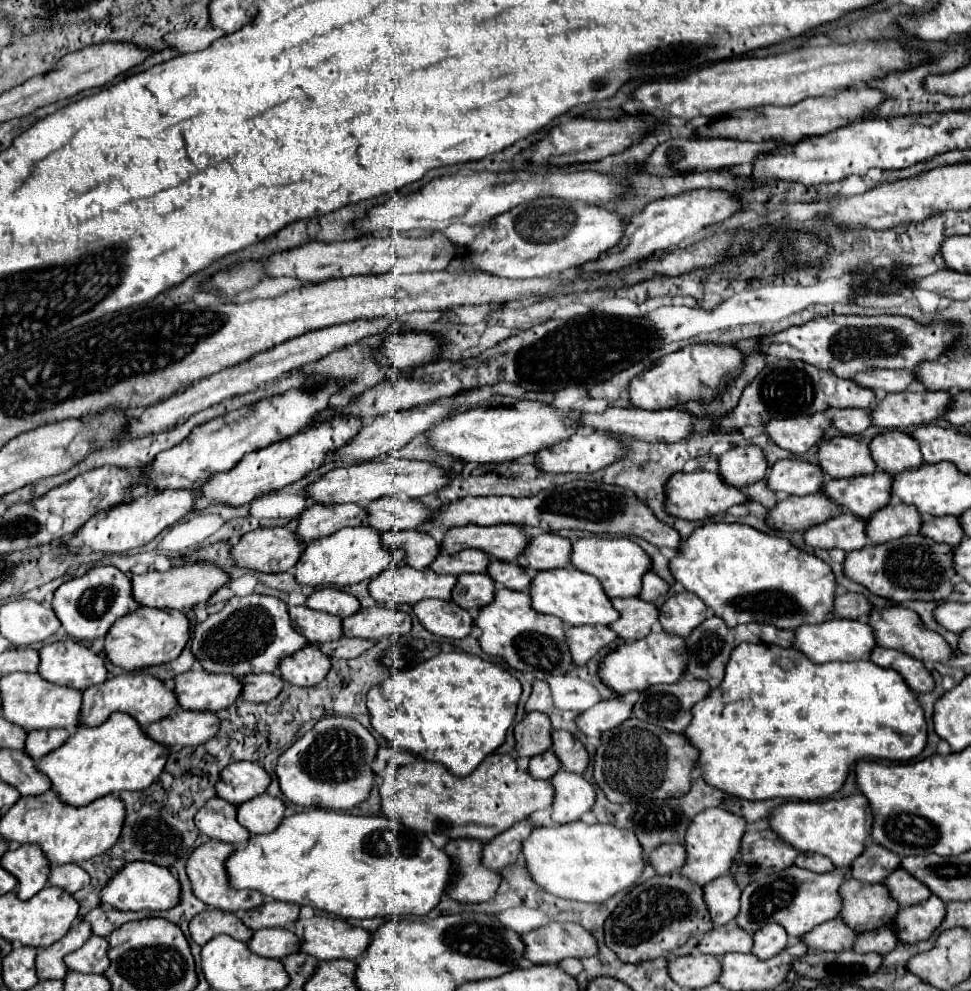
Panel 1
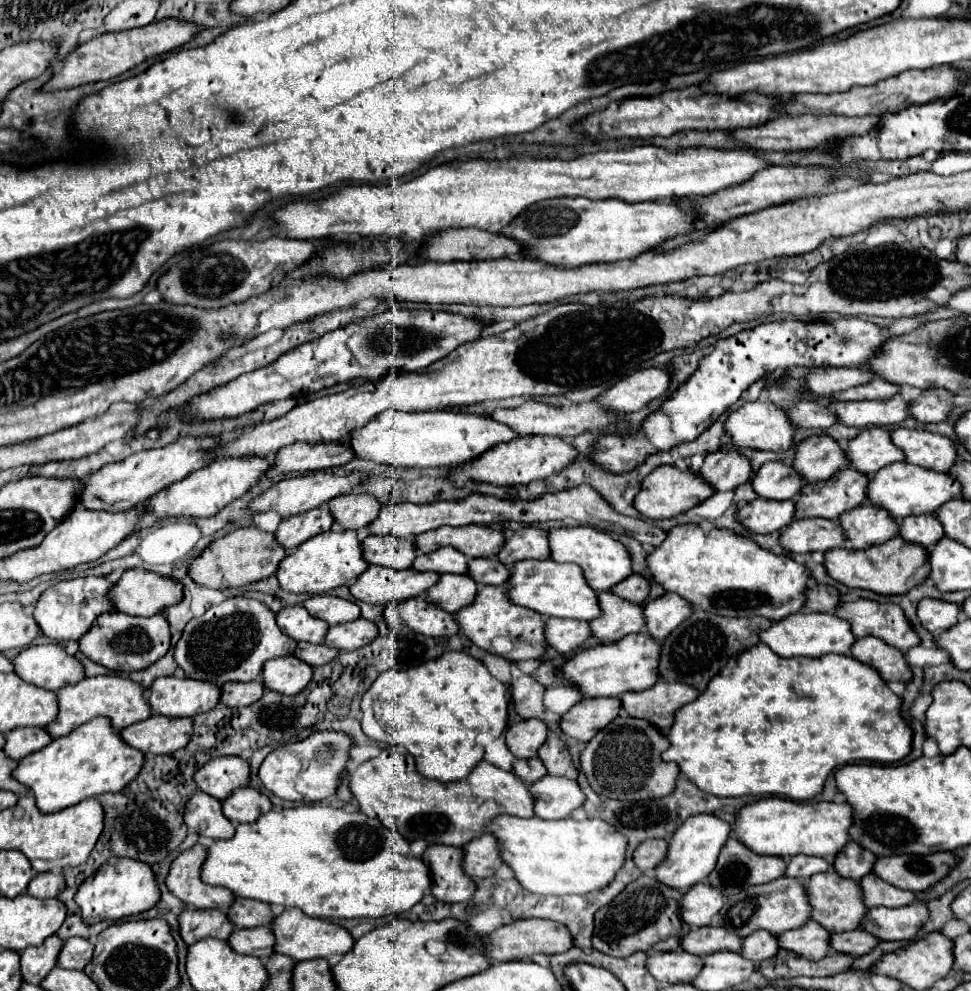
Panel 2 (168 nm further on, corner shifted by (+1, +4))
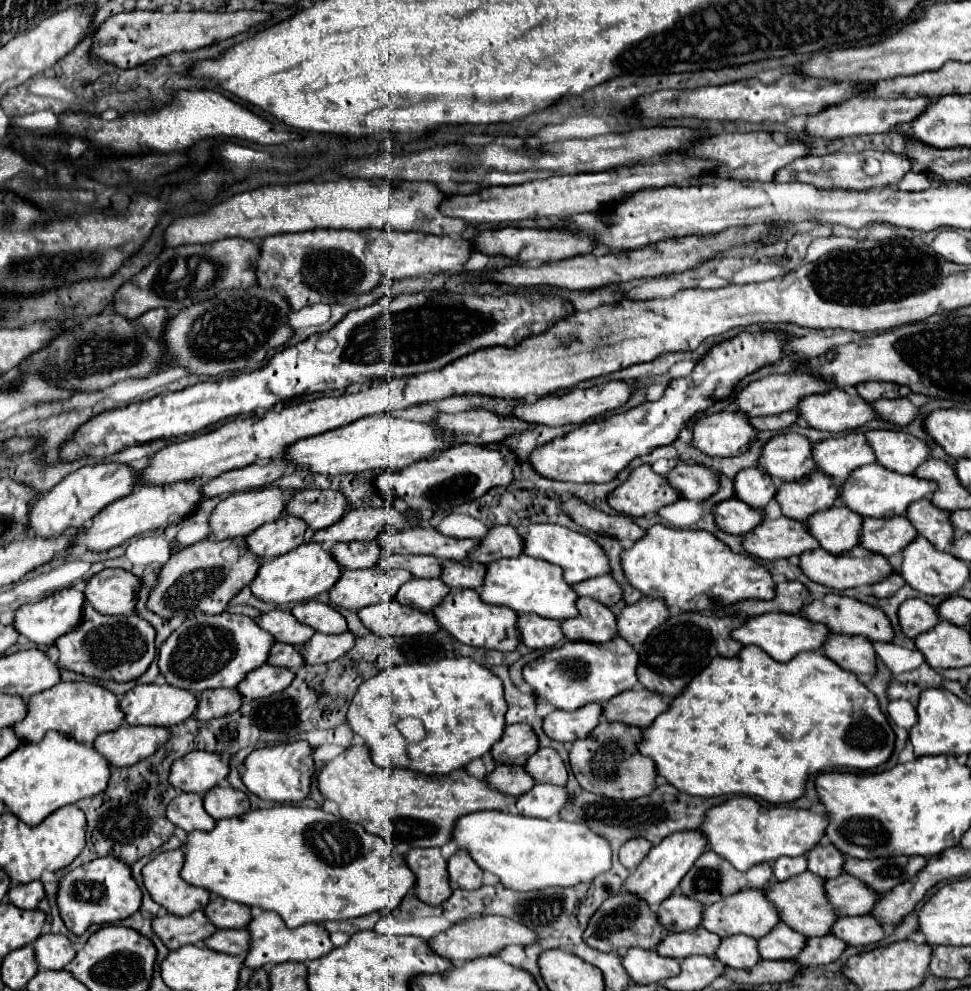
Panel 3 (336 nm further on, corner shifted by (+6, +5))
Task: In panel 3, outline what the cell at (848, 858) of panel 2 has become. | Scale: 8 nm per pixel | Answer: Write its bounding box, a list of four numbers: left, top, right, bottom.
[807,844,843,880]

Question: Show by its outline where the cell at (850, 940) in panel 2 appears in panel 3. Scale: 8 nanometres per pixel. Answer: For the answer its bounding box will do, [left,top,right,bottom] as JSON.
[795,934,847,968]

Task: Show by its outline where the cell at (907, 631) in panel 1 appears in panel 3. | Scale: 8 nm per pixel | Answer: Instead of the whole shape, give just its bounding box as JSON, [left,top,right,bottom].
[801,594,895,642]

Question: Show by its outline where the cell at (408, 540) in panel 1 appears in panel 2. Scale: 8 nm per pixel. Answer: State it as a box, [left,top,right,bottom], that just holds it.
[362,535,416,569]

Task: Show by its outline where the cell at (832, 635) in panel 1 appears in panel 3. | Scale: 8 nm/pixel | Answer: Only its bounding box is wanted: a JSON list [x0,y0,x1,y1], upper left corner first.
[733,612,831,662]

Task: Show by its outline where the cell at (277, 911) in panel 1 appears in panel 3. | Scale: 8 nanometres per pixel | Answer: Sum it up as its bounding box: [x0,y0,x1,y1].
[205,898,251,930]

